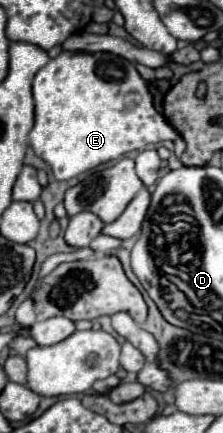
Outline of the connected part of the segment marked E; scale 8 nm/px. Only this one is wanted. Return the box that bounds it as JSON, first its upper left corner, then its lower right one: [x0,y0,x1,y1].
[29,51,177,181]

